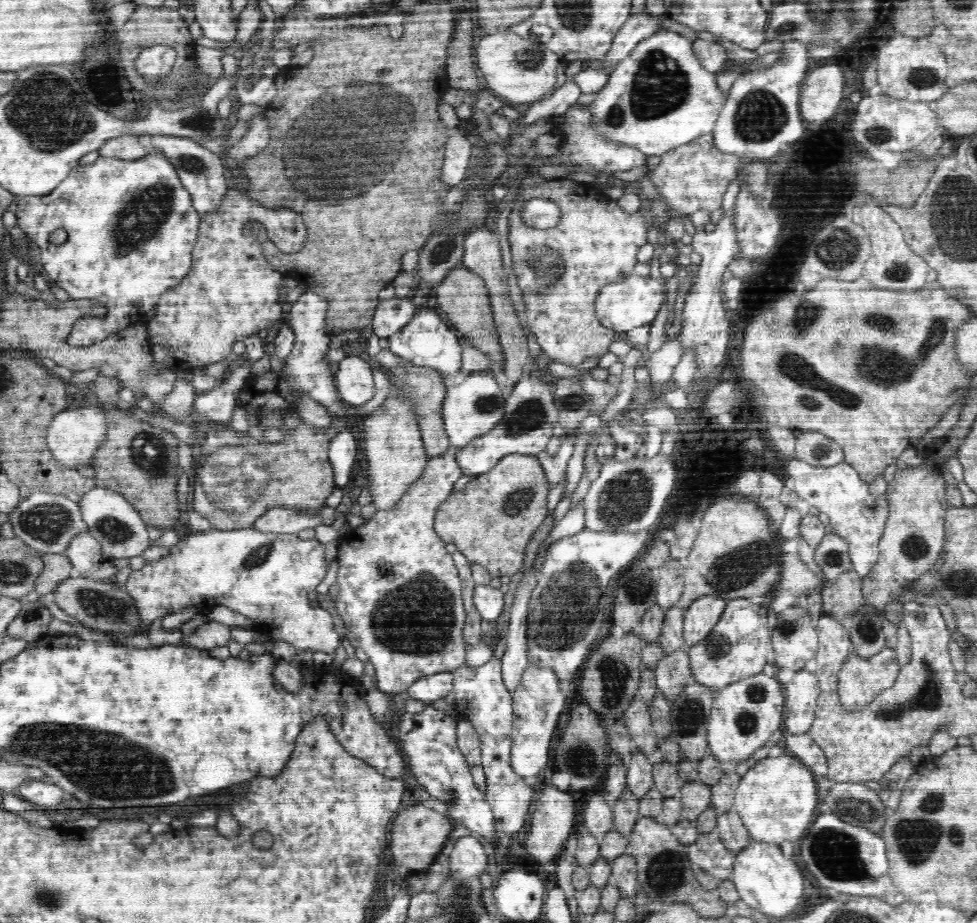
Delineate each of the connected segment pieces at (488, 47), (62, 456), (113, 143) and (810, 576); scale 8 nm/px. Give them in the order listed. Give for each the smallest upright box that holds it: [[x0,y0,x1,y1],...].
[[476,32,560,104],[46,408,107,468],[98,135,151,160],[778,554,822,596]]

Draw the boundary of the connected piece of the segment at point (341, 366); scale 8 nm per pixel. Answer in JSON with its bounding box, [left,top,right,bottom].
[336,354,373,407]

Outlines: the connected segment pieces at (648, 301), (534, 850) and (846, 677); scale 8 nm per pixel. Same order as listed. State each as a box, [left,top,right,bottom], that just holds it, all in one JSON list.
[[595,275,672,336],[526,786,580,864],[838,646,900,710]]

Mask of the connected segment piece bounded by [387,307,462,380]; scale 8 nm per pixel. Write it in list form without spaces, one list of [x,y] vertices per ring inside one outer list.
[[[420,308],[407,326],[387,339],[390,351],[416,366],[431,367],[450,380],[460,372],[462,348],[458,336],[446,326],[434,309]]]

